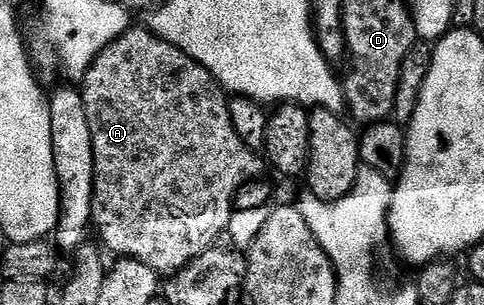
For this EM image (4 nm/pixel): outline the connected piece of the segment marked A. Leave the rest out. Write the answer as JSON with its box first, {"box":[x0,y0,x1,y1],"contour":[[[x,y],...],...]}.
{"box":[79,26,262,274],"contour":[[[131,26],[106,46],[85,71],[85,76],[79,81],[79,91],[83,106],[86,107],[87,123],[91,128],[94,151],[94,198],[91,224],[95,230],[97,227],[98,238],[96,239],[103,245],[106,253],[114,252],[114,257],[138,260],[143,262],[143,266],[151,266],[151,270],[159,274],[172,274],[180,268],[187,267],[195,258],[199,258],[199,254],[203,254],[203,250],[207,250],[215,241],[226,235],[229,220],[235,211],[233,199],[239,186],[243,186],[248,180],[258,179],[262,175],[262,157],[249,149],[243,142],[243,138],[235,134],[235,126],[231,126],[230,97],[221,87],[221,83],[207,69],[199,66],[199,62],[195,62],[194,56],[188,56],[183,50],[171,46],[171,42],[159,38],[145,26],[141,28]]]}

